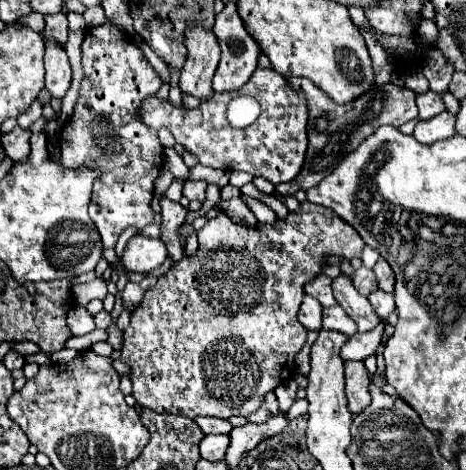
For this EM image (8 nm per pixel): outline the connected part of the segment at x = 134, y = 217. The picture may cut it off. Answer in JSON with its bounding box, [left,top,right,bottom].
[59,23,163,249]

